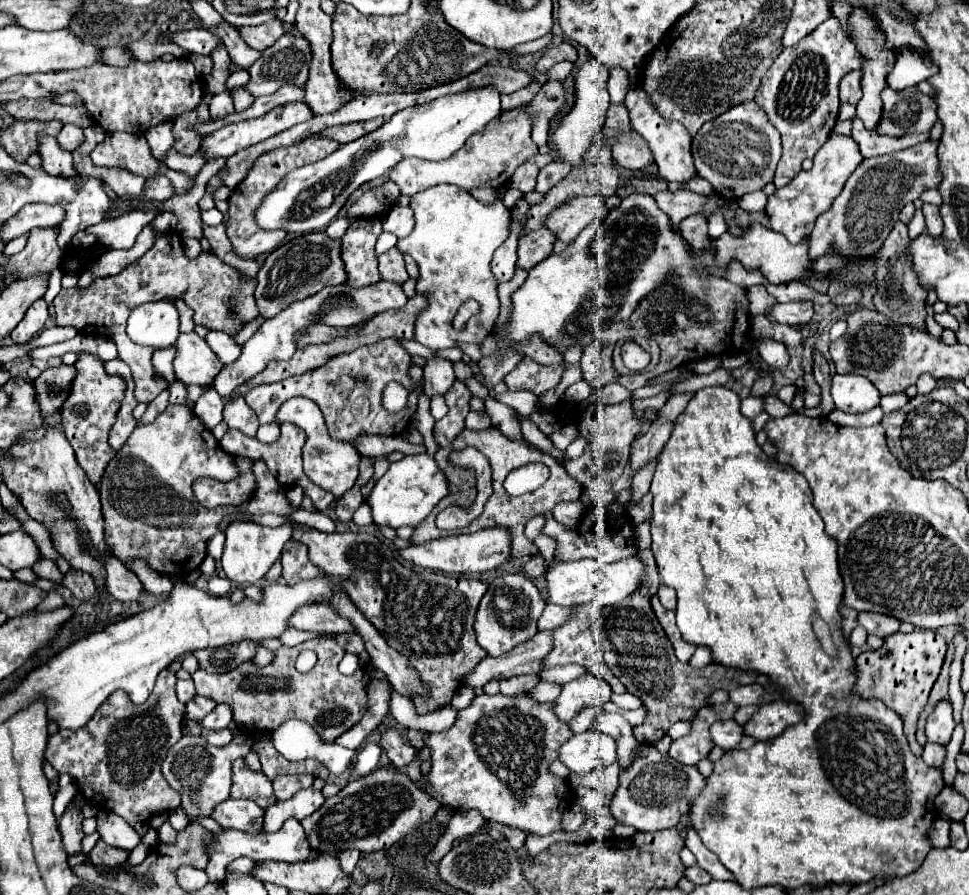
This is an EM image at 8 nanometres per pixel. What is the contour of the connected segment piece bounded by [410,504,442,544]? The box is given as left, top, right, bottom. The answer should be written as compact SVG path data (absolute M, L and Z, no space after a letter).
M438 504L438 506L434 508L434 512L428 516L428 520L424 520L424 524L420 524L420 526L414 530L414 534L410 536L410 544L424 544L424 542L428 542L428 540L432 540L432 538L440 538L440 536L442 536L442 530L438 530L436 524L434 524L436 514L438 514L440 510L442 510L442 504Z

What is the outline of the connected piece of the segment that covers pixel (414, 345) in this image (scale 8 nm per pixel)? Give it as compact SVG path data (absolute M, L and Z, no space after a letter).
M397 339L397 340L407 349L407 351L412 357L420 356L428 359L432 358L432 356L437 355L436 351L433 351L432 349L423 346L422 344L414 340L411 341L407 341L404 339Z

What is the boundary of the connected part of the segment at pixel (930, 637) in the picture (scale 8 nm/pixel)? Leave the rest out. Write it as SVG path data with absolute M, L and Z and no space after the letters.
M914 630L910 634L896 632L884 640L880 650L866 650L860 656L856 656L856 668L858 668L856 694L864 698L880 698L888 708L900 714L900 718L904 720L904 734L916 756L922 756L922 746L914 738L918 728L918 718L942 670L946 648L948 648L946 640L936 632Z

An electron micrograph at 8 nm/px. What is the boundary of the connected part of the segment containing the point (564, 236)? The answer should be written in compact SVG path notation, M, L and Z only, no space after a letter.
M590 196L590 198L576 198L572 204L564 204L546 220L546 228L560 240L560 242L574 242L576 236L590 226L594 220L604 220L608 216L608 208L604 198Z

